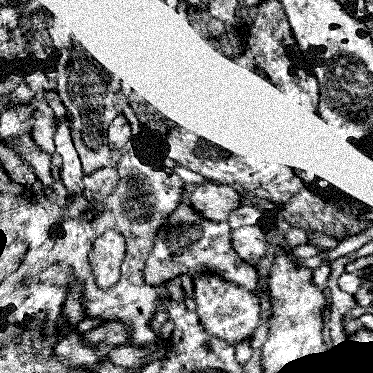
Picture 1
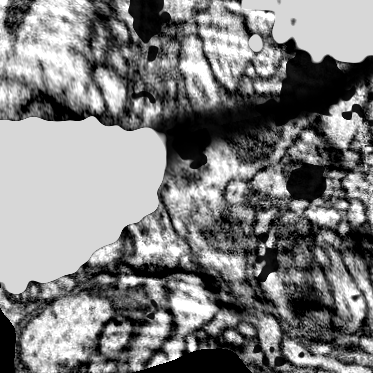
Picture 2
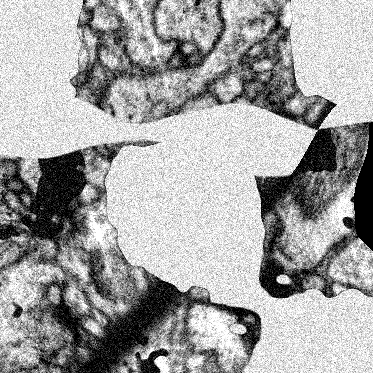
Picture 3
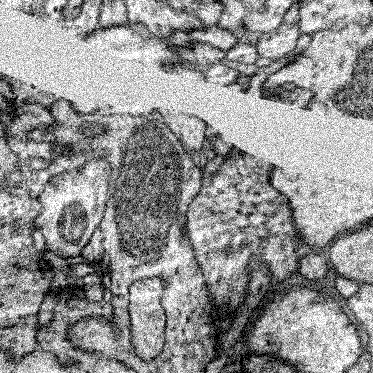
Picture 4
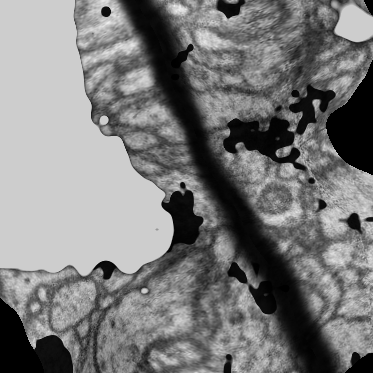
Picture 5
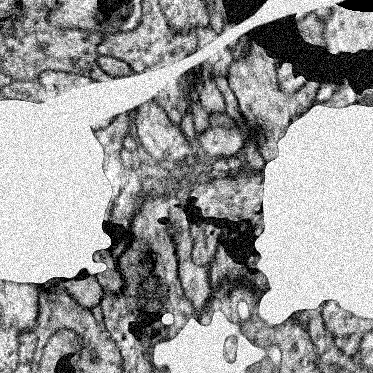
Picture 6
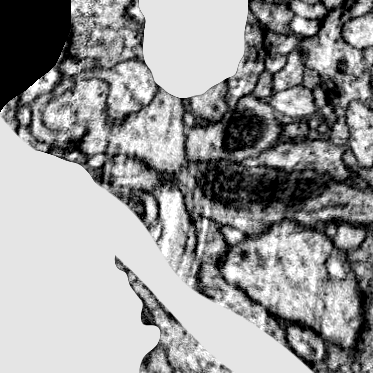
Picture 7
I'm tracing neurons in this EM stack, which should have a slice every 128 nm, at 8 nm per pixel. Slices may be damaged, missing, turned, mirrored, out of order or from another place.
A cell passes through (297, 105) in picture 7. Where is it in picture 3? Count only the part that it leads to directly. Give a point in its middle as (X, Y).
(229, 86)

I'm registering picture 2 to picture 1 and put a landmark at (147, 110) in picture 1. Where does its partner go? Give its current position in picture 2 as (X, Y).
(221, 217)

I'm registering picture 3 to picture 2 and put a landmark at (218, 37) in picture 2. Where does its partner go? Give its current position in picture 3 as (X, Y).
(197, 21)

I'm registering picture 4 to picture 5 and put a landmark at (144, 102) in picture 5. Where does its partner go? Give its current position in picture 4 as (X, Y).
(229, 66)

